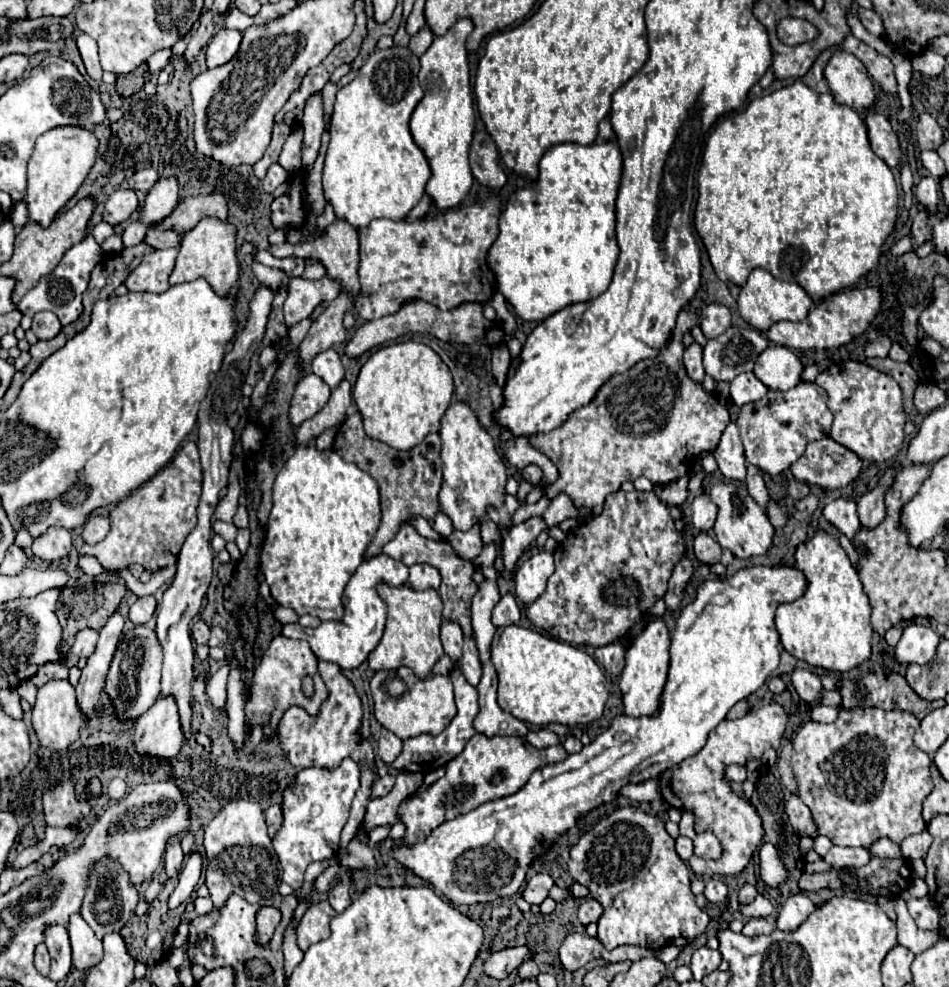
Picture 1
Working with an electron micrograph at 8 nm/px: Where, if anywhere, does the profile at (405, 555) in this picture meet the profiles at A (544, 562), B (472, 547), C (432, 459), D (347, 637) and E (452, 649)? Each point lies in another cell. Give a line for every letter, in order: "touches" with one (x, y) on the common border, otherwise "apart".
A: apart
B: touches (456, 551)
C: touches (395, 534)
D: touches (395, 559)
E: touches (456, 622)

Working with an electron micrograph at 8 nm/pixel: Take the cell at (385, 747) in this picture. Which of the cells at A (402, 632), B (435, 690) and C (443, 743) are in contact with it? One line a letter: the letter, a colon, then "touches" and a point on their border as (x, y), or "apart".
A: apart
B: touches (391, 731)
C: touches (398, 755)

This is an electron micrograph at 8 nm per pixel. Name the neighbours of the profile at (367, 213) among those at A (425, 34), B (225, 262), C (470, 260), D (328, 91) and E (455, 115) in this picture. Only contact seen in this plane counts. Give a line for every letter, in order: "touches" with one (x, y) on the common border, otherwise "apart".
A: touches (412, 51)
B: apart
C: touches (381, 218)
D: touches (333, 107)
E: touches (410, 129)

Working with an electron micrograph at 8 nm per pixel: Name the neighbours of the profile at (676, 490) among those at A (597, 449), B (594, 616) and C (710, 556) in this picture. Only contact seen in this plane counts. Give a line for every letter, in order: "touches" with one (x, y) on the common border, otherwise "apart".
A: touches (672, 481)
B: touches (660, 499)
C: apart

